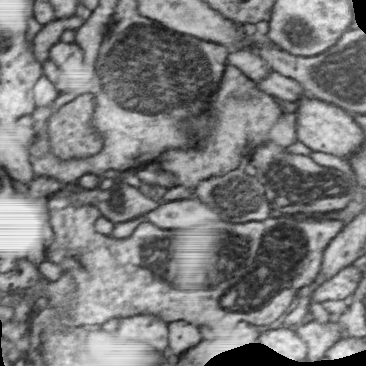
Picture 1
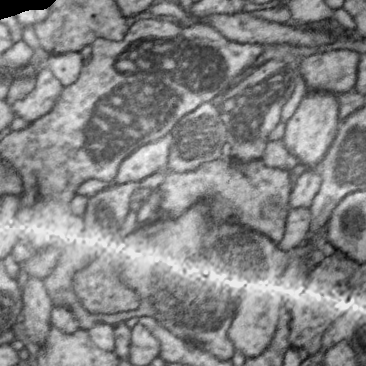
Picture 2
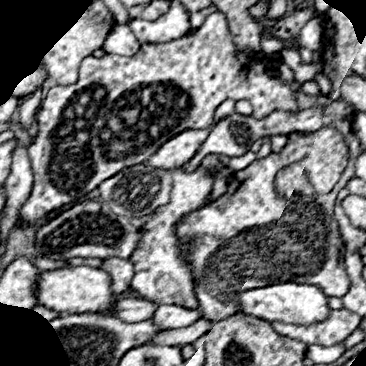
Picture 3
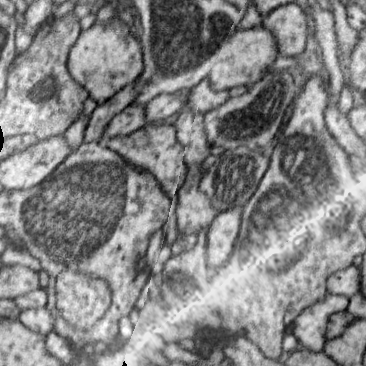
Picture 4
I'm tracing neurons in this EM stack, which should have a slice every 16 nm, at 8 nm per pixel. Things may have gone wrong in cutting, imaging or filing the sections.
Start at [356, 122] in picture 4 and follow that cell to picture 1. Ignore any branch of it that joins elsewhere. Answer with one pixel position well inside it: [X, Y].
[342, 285]

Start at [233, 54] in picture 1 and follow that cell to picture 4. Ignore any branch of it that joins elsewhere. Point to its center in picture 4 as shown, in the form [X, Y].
[130, 121]

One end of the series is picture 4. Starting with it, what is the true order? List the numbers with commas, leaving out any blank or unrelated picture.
4, 3, 2, 1

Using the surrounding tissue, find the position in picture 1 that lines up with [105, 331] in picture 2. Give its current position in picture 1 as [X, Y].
[49, 95]

